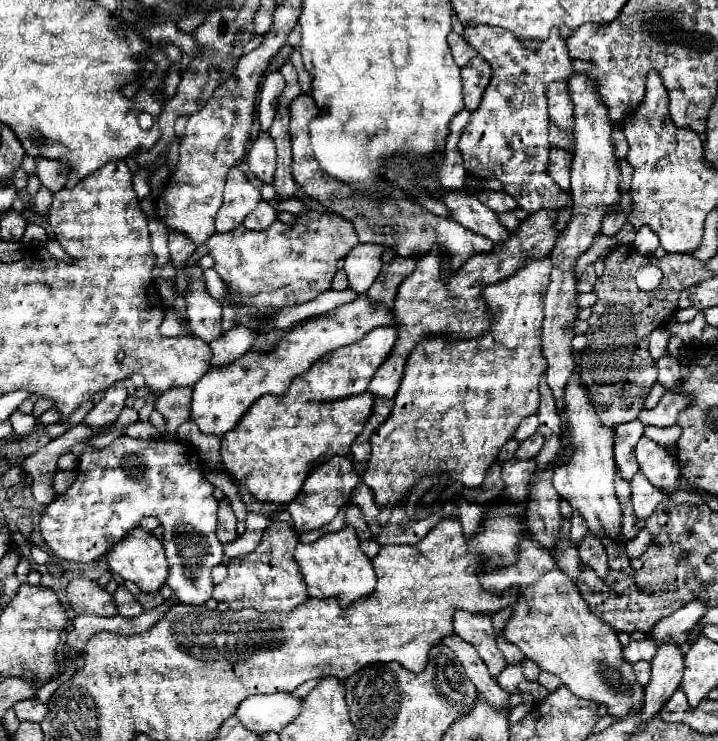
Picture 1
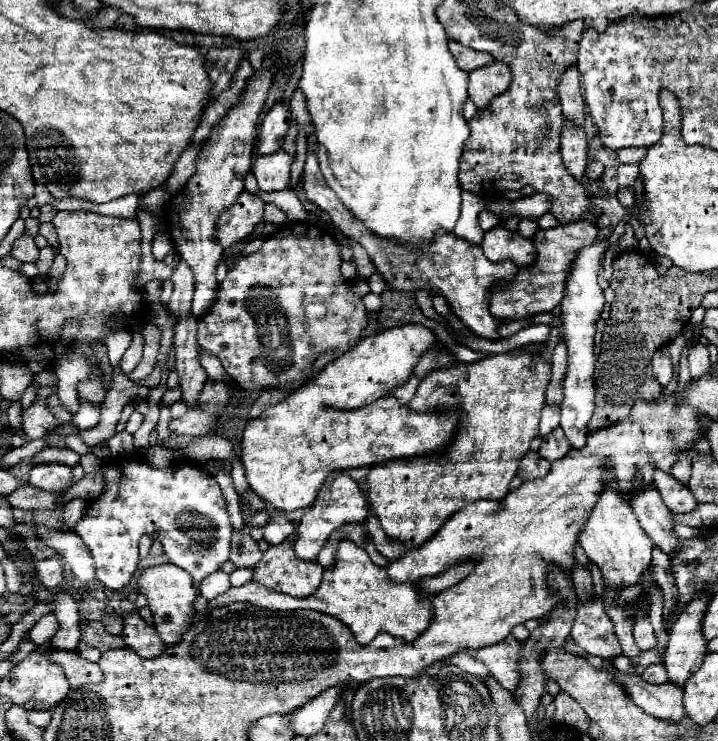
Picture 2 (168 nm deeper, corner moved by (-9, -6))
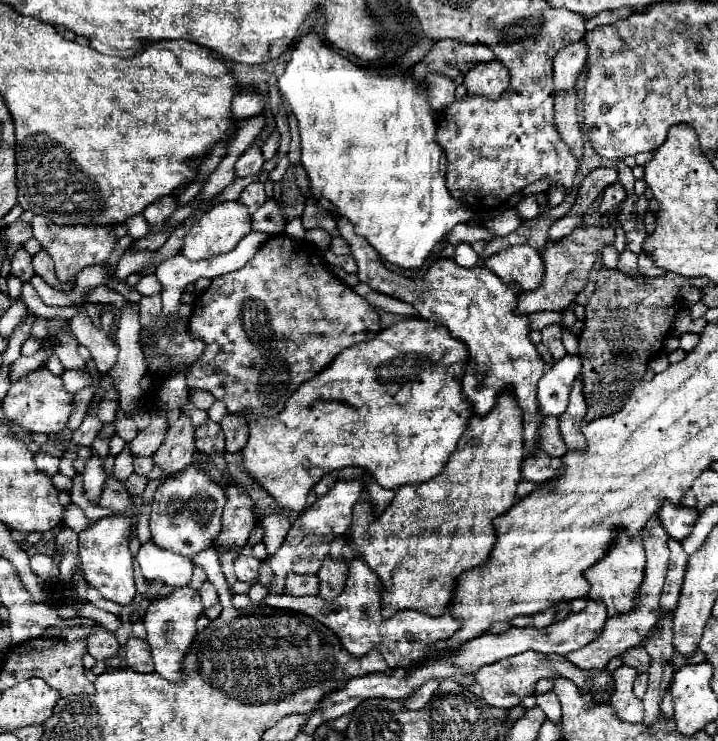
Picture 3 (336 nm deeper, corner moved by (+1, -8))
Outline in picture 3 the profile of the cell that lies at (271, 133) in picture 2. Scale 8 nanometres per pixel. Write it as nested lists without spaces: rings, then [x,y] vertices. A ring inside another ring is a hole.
[[[252,145],[252,147],[236,161],[234,173],[236,173],[236,177],[252,177],[252,175],[258,175],[260,169],[262,169],[262,163],[264,163],[262,151],[260,151],[256,145]]]

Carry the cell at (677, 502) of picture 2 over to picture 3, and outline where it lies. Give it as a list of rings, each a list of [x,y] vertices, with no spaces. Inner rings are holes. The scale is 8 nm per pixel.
[[[664,503],[662,509],[658,511],[658,517],[668,533],[668,537],[674,537],[676,541],[684,541],[690,537],[692,527],[698,519],[698,511],[696,509],[684,509],[684,507],[676,507],[672,503]]]

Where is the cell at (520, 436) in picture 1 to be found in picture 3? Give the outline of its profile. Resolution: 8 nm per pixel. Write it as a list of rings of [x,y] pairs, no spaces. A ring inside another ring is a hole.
[[[564,355],[538,381],[538,405],[544,415],[560,415],[568,407],[572,383],[580,377],[582,359],[578,355]]]

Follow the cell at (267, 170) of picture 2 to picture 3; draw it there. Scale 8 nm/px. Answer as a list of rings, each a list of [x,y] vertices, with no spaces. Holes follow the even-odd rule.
[[[260,181],[250,183],[250,185],[242,191],[242,195],[240,195],[238,201],[248,207],[248,215],[254,215],[254,211],[256,211],[260,205],[264,205],[264,201],[266,201],[264,185],[262,185]]]

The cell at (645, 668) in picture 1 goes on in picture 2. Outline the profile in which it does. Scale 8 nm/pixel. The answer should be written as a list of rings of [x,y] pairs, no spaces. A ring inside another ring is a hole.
[[[656,663],[656,665],[650,665],[644,673],[642,673],[642,679],[646,683],[666,683],[668,681],[668,675],[664,671],[664,665],[662,663]]]

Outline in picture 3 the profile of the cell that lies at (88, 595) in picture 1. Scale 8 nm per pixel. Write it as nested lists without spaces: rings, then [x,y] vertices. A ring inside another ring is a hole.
[[[94,625],[92,633],[88,635],[88,653],[94,659],[110,659],[118,655],[118,651],[120,651],[120,643],[116,635],[100,625]]]

